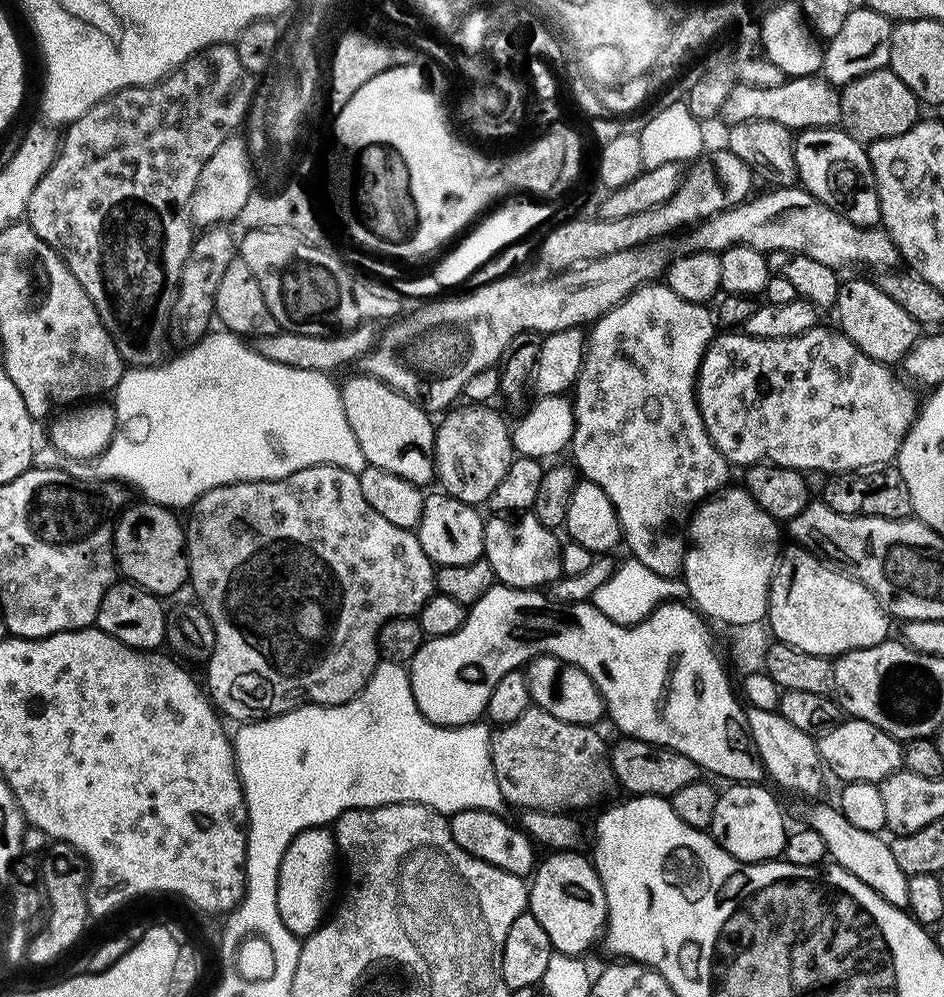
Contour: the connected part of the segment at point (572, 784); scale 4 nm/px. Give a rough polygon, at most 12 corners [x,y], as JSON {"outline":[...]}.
{"outline":[[531,706],[491,733],[516,810],[603,805],[617,791],[595,727]]}

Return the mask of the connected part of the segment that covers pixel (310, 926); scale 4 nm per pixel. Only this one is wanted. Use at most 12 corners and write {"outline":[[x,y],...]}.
{"outline":[[305,828],[280,863],[278,913],[297,938],[332,896],[335,835]]}

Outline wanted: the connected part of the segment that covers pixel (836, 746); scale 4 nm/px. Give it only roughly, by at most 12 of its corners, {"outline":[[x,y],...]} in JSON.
{"outline":[[841,719],[816,740],[840,782],[879,784],[901,771],[892,733]]}

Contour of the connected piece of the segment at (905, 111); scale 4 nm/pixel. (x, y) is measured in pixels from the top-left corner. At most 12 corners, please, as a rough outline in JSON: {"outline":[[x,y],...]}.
{"outline":[[890,68],[843,85],[840,126],[869,144],[905,133],[920,101]]}

